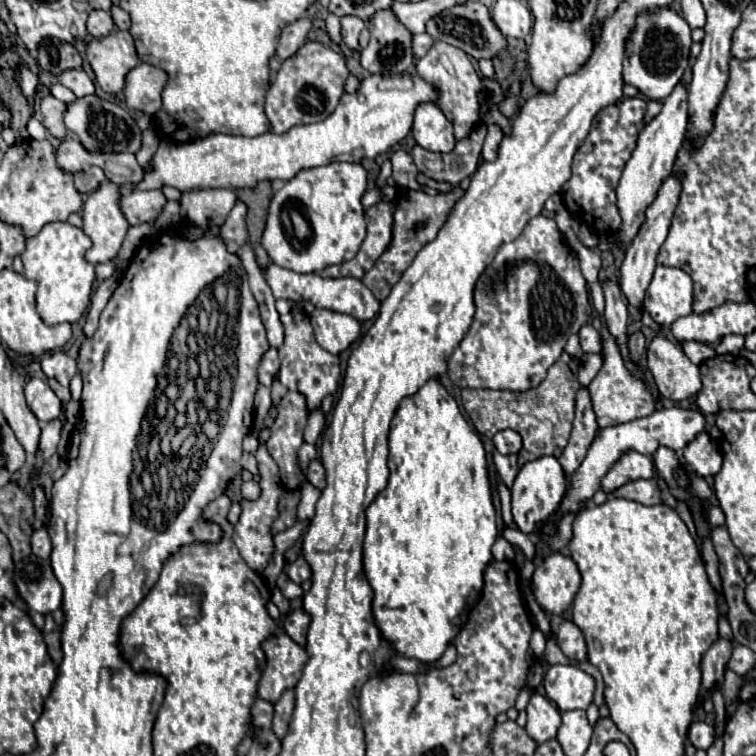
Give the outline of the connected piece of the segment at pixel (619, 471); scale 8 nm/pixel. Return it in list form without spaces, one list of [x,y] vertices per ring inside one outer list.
[[[627,452],[603,478],[603,490],[609,494],[611,490],[627,484],[629,480],[653,478],[653,476],[655,476],[655,468],[653,468],[651,456]]]

